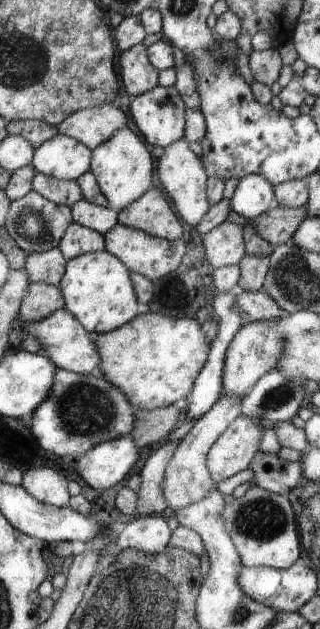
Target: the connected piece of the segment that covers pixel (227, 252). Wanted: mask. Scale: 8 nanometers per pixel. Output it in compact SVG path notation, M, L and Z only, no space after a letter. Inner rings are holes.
M225 220L202 236L207 260L213 269L239 265L248 254L245 249L244 228Z

